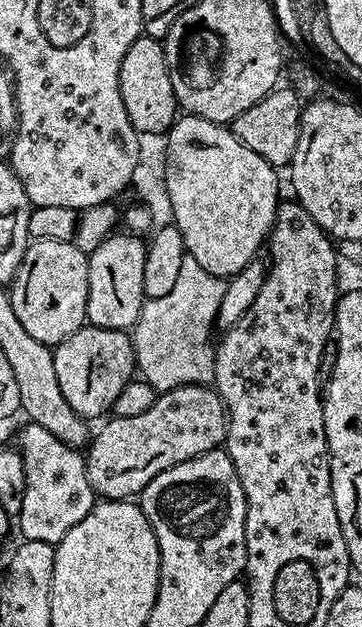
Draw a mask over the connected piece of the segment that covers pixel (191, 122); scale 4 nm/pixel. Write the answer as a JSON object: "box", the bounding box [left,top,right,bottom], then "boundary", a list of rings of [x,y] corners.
{"box":[165,115,280,279],"boundary":[[[191,115],[177,116],[167,134],[165,147],[166,188],[173,204],[173,222],[182,231],[187,256],[198,259],[210,275],[225,279],[232,277],[246,263],[257,260],[259,251],[267,242],[276,224],[276,209],[280,206],[280,181],[276,178],[277,166],[266,163],[262,155],[254,155],[246,143],[232,134],[231,128],[219,121]]]}

